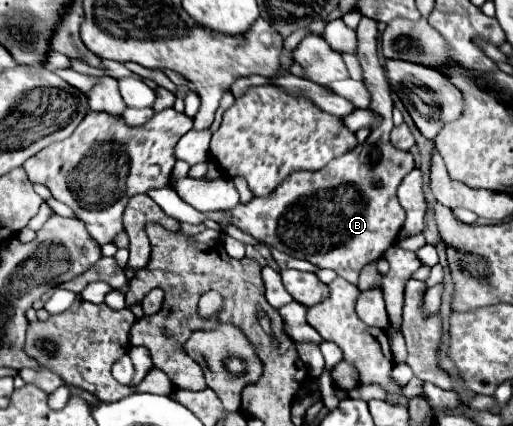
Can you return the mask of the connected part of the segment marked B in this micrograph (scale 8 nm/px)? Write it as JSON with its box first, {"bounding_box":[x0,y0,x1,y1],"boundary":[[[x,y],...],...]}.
{"bounding_box":[217,18,415,284],"boundary":[[[361,18],[357,26],[357,58],[363,68],[363,82],[371,94],[369,110],[381,116],[381,122],[371,126],[367,140],[317,172],[289,174],[277,190],[225,210],[225,218],[217,222],[223,234],[233,224],[255,236],[261,244],[275,246],[319,268],[335,270],[337,276],[351,284],[357,284],[365,264],[381,258],[397,242],[405,222],[405,210],[397,200],[397,186],[415,168],[413,156],[389,142],[393,100],[385,70],[377,58],[377,22],[371,18]]]}

